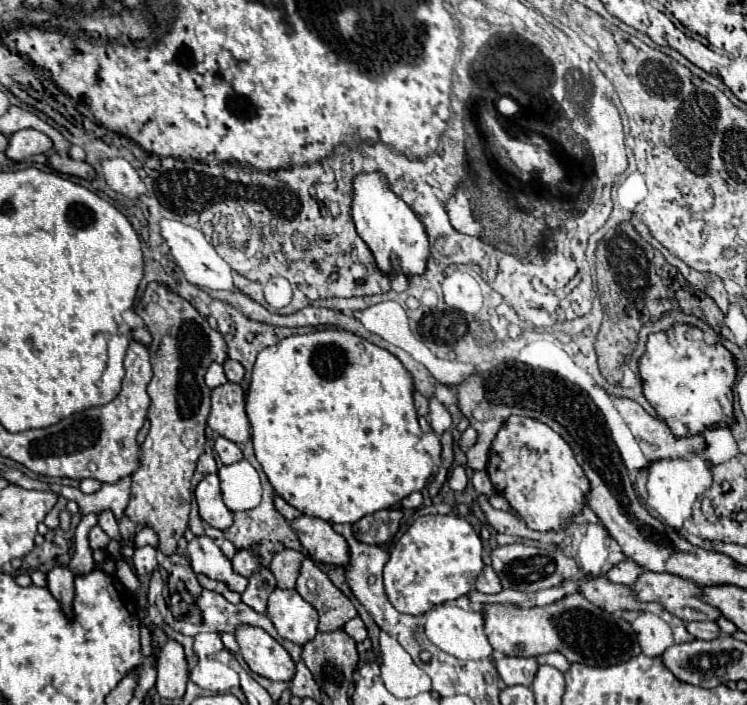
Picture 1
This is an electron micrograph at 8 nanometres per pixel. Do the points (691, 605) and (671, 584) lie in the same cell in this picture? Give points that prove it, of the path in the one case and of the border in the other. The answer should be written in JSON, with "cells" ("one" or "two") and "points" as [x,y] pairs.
{"cells":"one","points":[[679,599]]}

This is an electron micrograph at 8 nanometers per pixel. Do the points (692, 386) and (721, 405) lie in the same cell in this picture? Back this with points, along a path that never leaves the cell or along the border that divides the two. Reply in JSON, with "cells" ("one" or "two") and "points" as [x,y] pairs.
{"cells":"one","points":[[720,395]]}

